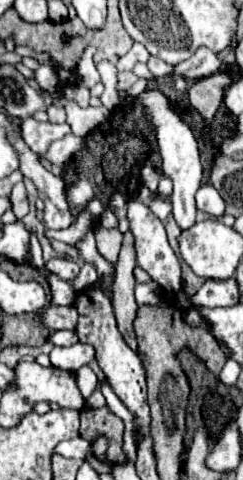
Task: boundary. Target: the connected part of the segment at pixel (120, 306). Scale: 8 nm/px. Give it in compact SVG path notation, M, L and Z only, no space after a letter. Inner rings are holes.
M127 231L123 237L119 259L115 263L115 275L111 283L111 305L113 305L119 333L123 335L125 343L133 351L137 351L137 339L133 331L133 321L135 321L135 311L137 311L137 303L133 297L133 287L135 287L133 267L135 267L133 235Z

